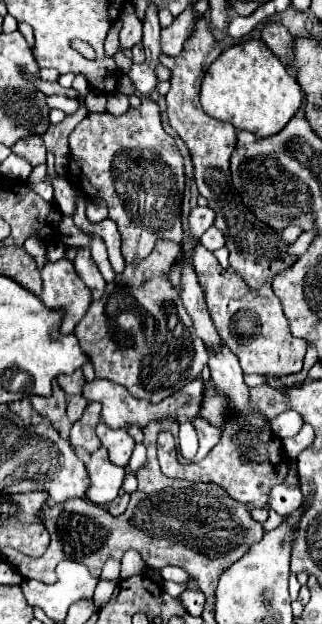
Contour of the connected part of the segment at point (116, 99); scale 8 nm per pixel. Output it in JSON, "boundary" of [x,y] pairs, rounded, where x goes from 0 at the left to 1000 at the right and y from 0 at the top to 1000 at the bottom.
{"boundary":[[[348,149],[332,159],[329,178],[348,184],[382,184],[404,173],[398,155],[379,149]]]}

